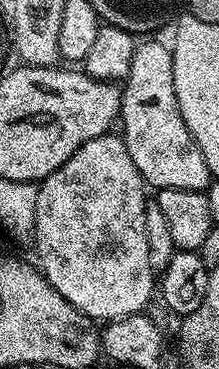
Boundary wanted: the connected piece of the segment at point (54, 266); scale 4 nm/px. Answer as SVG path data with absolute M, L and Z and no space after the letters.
M109 132L82 144L62 168L46 176L38 187L34 241L44 279L78 312L97 323L107 324L141 313L152 294L154 298L154 275L146 244L146 183L134 160L130 160L123 137Z

